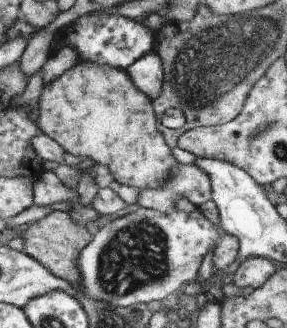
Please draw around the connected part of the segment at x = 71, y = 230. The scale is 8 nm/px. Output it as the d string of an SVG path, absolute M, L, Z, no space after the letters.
M60 210L50 211L41 219L31 225L21 227L23 249L26 255L35 259L40 265L48 268L51 274L68 280L74 287L78 285L79 273L75 266L75 257L78 252L91 240L84 225L78 225L70 219L66 212Z

